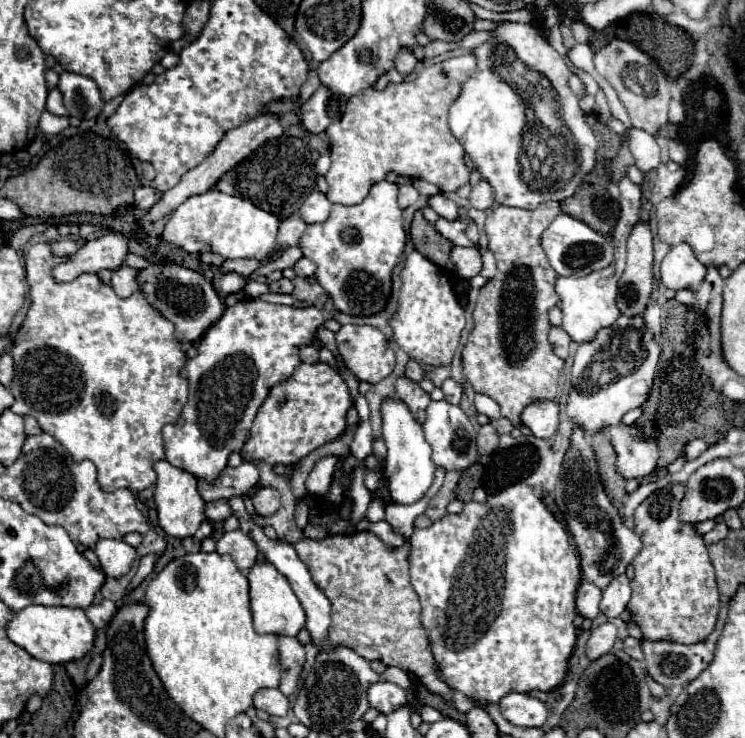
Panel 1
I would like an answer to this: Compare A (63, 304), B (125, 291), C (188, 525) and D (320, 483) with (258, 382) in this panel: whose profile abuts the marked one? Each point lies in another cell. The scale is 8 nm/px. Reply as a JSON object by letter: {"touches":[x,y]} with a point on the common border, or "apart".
{"A":{"touches":[181,409]},"B":"apart","C":{"touches":[180,468]},"D":"apart"}

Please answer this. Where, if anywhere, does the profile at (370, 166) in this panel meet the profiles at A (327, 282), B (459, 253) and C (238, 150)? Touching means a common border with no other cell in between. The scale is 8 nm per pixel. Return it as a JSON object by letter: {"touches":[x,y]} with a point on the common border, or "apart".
{"A":{"touches":[362,200]},"B":"apart","C":"apart"}

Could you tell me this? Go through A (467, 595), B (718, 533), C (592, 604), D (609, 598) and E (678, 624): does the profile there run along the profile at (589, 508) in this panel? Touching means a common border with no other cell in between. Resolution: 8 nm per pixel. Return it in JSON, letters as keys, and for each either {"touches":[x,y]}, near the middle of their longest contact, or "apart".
{"A":{"touches":[574,545]},"B":"apart","C":{"touches":[593,583]},"D":{"touches":[613,579]},"E":{"touches":[641,543]}}

